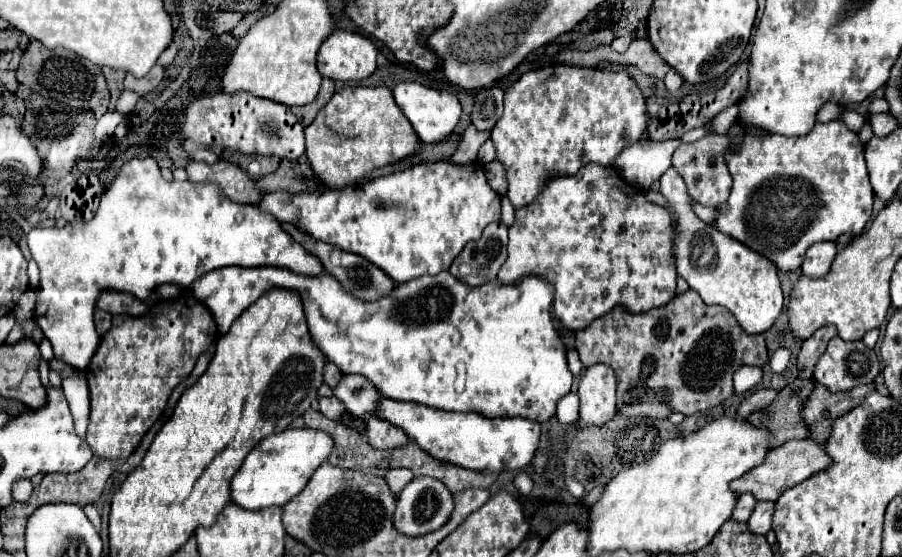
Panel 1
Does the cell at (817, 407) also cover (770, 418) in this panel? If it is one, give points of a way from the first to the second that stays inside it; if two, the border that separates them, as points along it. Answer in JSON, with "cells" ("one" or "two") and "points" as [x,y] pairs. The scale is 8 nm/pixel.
{"cells":"two","points":[[809,436],[807,422],[802,418],[803,409],[808,403],[813,389],[818,384]]}

